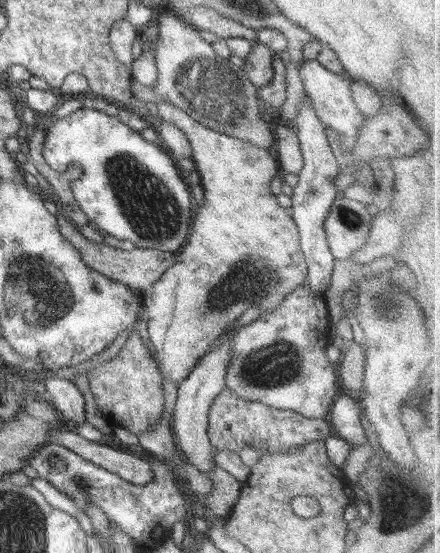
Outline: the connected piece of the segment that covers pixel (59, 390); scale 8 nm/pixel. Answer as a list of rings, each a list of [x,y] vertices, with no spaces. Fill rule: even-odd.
[[[55,375],[44,382],[49,401],[63,414],[69,425],[86,420],[85,397],[74,382]]]

